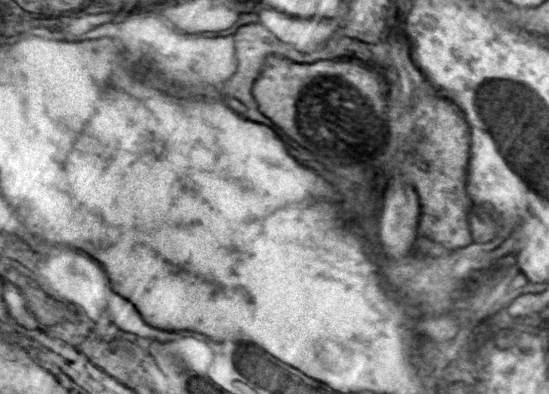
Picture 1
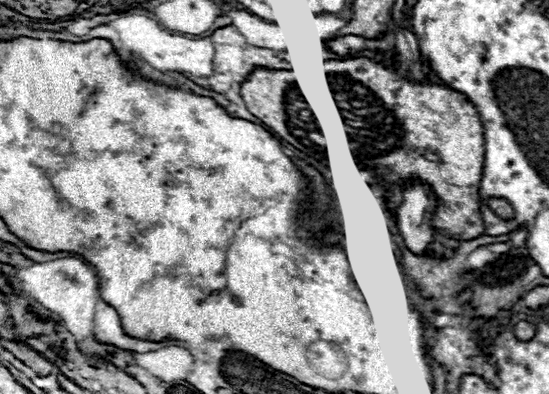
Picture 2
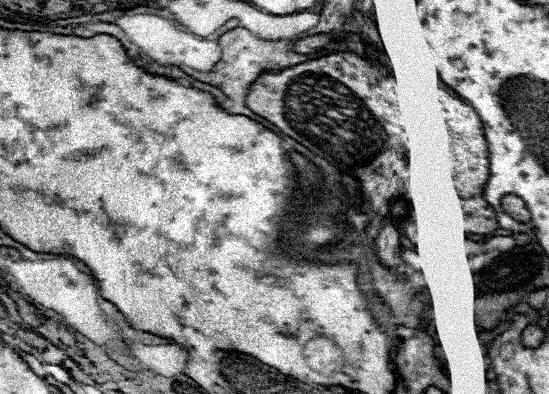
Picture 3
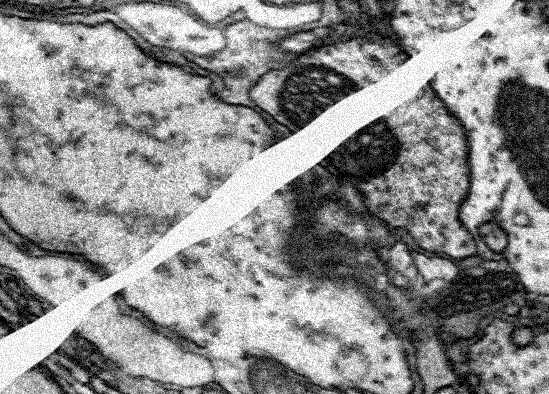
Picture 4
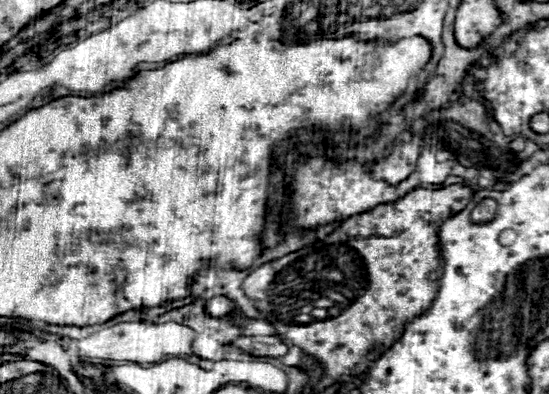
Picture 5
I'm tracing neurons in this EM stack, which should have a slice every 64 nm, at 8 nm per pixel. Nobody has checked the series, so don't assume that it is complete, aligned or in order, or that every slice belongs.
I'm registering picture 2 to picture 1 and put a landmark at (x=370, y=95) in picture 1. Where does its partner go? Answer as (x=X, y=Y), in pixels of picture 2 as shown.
(x=379, y=93)

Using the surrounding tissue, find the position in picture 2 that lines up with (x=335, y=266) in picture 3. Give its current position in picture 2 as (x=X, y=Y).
(x=323, y=262)

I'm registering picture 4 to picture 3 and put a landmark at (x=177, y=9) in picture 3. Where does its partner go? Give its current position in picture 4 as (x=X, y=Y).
(x=182, y=0)

